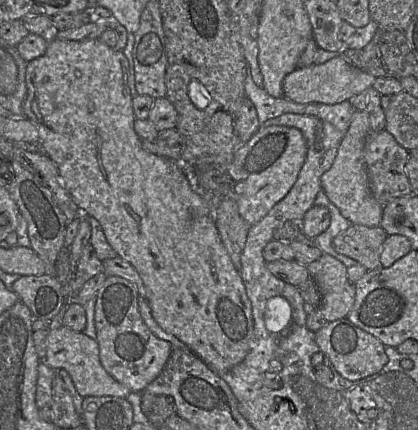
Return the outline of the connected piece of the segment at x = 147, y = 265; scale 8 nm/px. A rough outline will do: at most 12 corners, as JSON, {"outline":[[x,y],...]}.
{"outline":[[48,38],[23,115],[152,316],[217,374],[251,302],[128,61]]}

